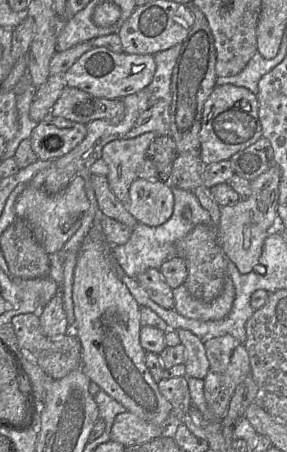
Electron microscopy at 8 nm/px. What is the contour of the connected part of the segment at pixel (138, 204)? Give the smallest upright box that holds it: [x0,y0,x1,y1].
[128,179,174,227]

